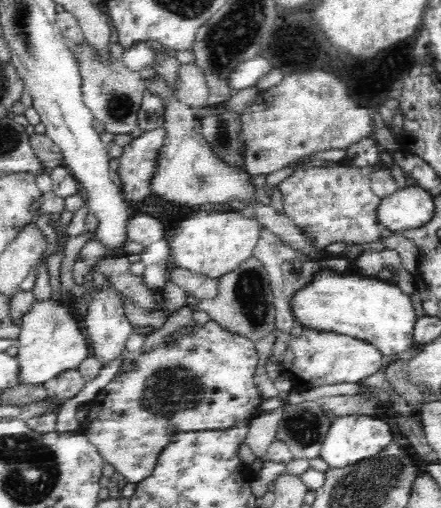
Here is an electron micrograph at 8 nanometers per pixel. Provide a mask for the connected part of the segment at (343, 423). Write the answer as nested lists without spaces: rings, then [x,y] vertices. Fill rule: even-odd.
[[[373,415],[334,417],[326,438],[322,443],[320,457],[331,467],[343,468],[377,455],[392,441],[393,431],[391,431],[391,427],[383,420],[383,417],[373,417]]]

